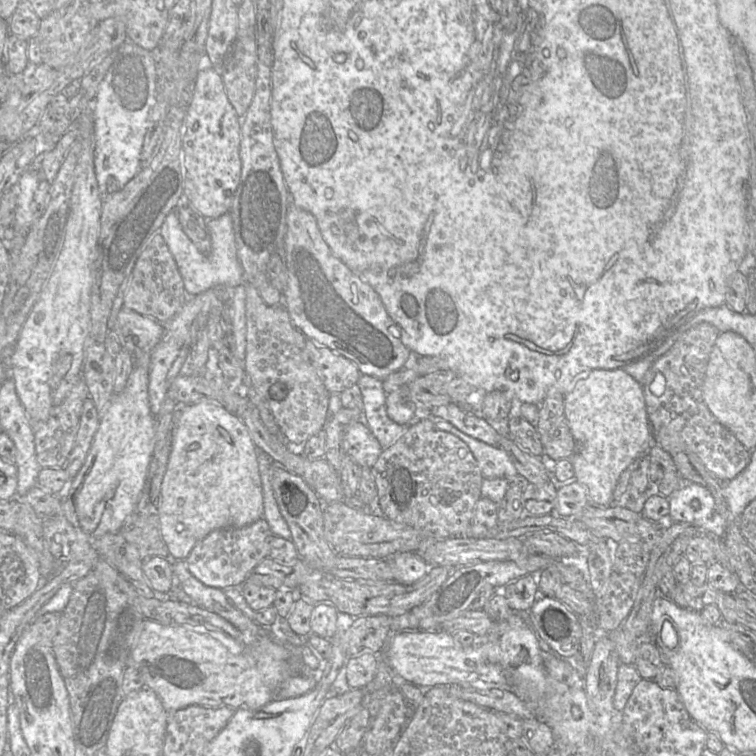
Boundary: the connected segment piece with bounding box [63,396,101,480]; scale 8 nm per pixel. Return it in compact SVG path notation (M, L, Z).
M89 396L82 406L79 429L73 449L63 466L71 480L77 475L85 462L93 438L99 428L100 419L101 416L99 416L93 400Z

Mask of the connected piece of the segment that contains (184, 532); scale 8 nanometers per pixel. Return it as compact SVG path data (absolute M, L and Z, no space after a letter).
M216 402L179 405L173 415L171 452L161 485L159 523L169 555L185 560L193 547L210 532L242 528L263 518L263 496L257 448L241 419Z

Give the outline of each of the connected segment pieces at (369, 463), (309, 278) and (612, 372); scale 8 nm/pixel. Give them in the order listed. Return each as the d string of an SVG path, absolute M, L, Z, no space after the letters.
M362 419L347 426L343 437L343 449L356 464L367 468L372 468L383 451Z
M291 200L286 222L284 246L287 282L282 294L283 305L295 327L307 339L352 361L363 375L383 381L390 374L399 371L412 352L402 342L400 328L389 316L376 291L332 253L319 230L316 218L296 207Z
M622 368L594 369L579 377L564 398L564 417L575 442L571 457L574 479L587 491L590 504L612 505L613 491L622 472L653 445L643 387Z

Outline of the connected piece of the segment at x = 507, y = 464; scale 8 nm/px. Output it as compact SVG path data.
M430 414L425 419L429 419L437 429L449 432L467 444L476 459L483 478L505 478L509 482L521 479L511 458L500 446L491 446L465 434L443 418Z

